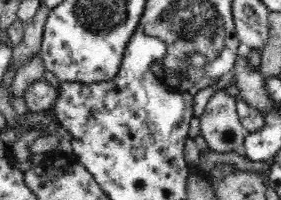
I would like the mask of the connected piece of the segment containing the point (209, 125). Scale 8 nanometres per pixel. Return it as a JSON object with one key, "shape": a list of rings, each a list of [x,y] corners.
{"shape":[[[216,89],[200,116],[201,135],[209,151],[229,153],[243,150],[245,138],[251,132],[241,124],[236,102],[226,89]]]}

